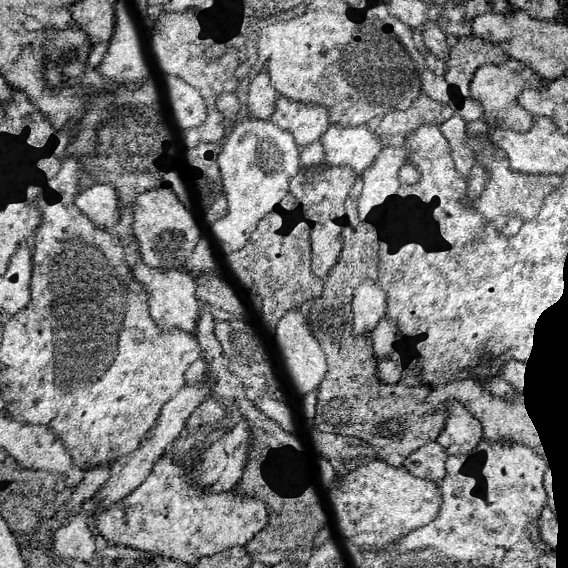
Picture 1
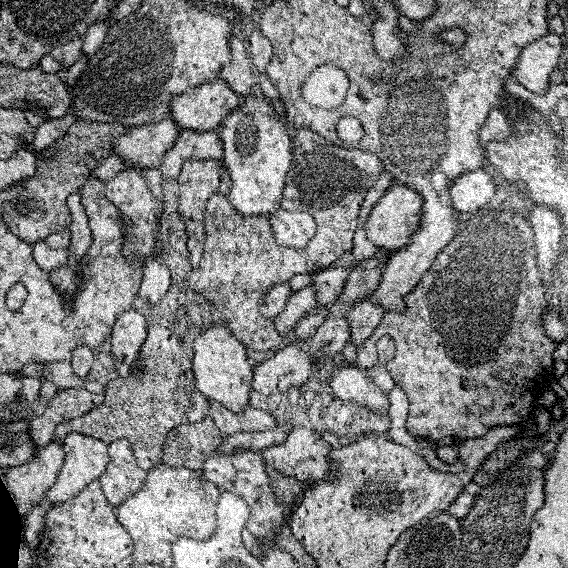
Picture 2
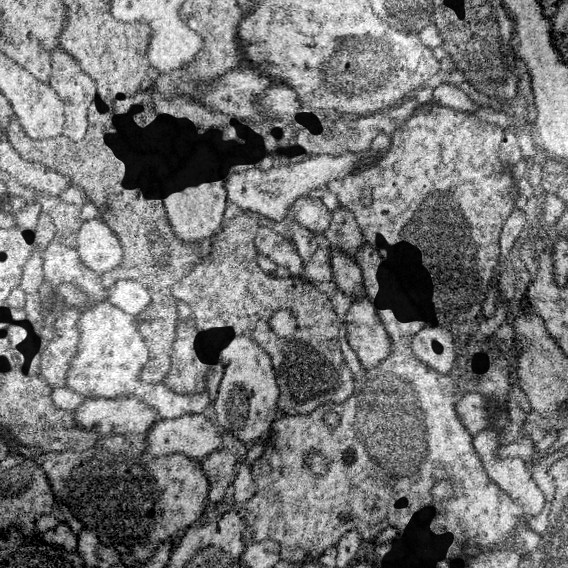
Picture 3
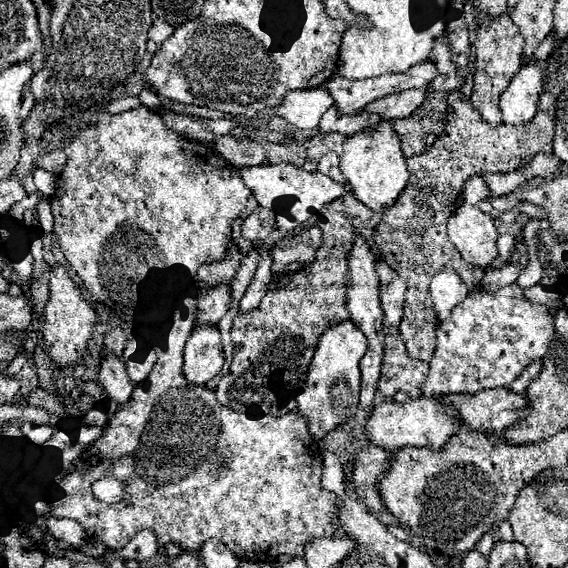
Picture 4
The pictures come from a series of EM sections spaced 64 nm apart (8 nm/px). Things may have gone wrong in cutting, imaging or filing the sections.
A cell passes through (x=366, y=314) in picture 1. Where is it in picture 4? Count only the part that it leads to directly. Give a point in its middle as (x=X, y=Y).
(x=448, y=289)

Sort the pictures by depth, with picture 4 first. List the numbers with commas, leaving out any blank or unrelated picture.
4, 3, 2, 1

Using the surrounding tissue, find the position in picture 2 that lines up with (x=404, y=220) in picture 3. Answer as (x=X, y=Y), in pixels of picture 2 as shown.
(x=430, y=326)

